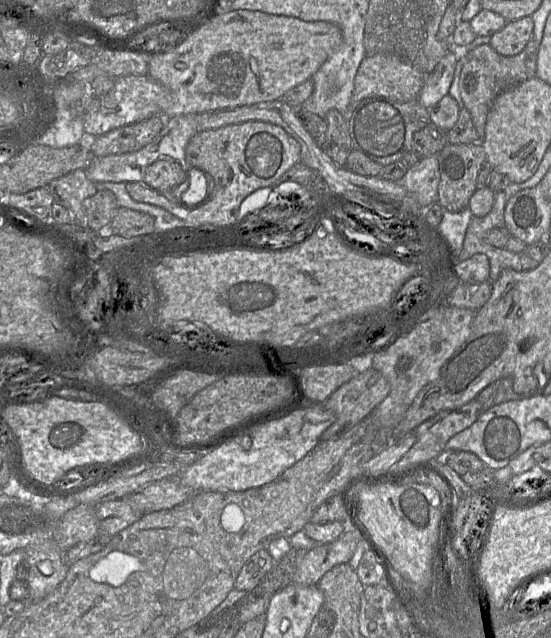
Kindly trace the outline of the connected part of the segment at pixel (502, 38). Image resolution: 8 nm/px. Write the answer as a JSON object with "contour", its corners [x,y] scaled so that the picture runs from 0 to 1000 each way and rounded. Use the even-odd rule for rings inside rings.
{"contour":[[[962,25],[926,33],[889,58],[887,69],[907,86],[938,86],[966,60],[967,45],[969,34]]]}

